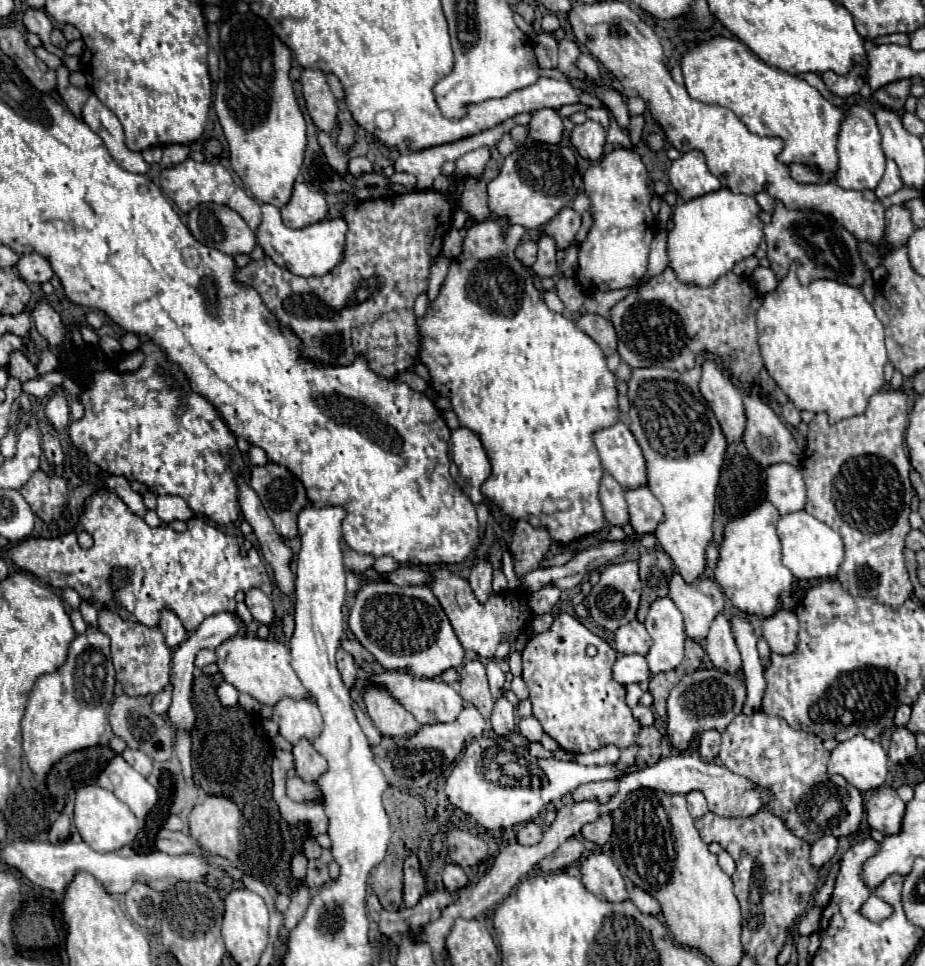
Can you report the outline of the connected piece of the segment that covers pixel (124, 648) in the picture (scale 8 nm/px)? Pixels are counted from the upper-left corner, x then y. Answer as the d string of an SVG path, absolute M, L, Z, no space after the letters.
M100 610L98 614L100 632L110 636L112 642L112 662L116 668L116 680L122 684L128 696L152 696L158 694L170 682L172 650L166 646L162 630L142 626L138 622L122 620L116 612Z

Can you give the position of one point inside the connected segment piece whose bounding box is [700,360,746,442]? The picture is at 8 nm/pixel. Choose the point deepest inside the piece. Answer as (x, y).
(724, 398)

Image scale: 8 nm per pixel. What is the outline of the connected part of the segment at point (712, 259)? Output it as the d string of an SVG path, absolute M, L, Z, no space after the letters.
M720 188L676 206L672 216L674 230L668 234L668 258L678 278L682 282L710 286L722 274L730 272L736 262L752 256L764 238L760 210L754 196L736 194L730 188Z

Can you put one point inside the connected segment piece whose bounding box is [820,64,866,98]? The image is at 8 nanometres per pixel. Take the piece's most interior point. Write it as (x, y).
(848, 85)

